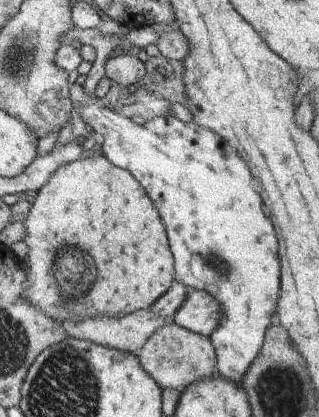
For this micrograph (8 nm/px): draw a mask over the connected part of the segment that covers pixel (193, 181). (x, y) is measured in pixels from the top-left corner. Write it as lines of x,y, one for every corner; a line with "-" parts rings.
77,83
70,85
69,96
90,135
100,140
99,146
107,160
128,170
159,210
167,226
169,246
174,256
175,280
189,289
210,294
218,302
223,315
219,328
209,336
217,354
218,374
236,383
241,382
261,350
267,329
275,322
280,297
278,240
271,219
263,210
263,200
254,186
249,167
216,132
197,126
193,121
163,115
137,124
111,110
104,99
90,95

